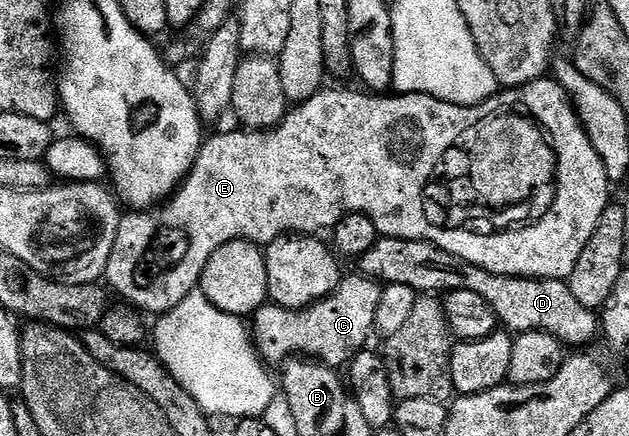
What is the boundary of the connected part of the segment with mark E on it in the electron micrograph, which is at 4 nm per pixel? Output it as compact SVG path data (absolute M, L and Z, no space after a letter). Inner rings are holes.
M545 76L525 86L501 89L494 97L479 102L477 106L450 104L425 94L393 93L385 96L383 93L363 93L325 88L310 96L310 100L293 105L283 120L272 129L237 128L238 130L232 130L229 134L205 137L192 170L177 186L176 193L171 198L151 210L128 212L121 217L118 236L114 240L114 252L110 252L110 260L104 273L107 285L112 290L116 289L124 297L121 299L125 303L141 312L149 310L152 316L159 316L182 304L188 293L199 287L200 277L210 256L214 256L214 252L218 252L222 244L241 240L267 244L293 232L301 236L312 236L320 232L316 230L323 226L334 228L347 214L365 214L376 225L377 235L429 242L495 274L508 274L512 278L561 280L567 280L571 276L574 264L578 264L578 256L582 256L582 248L586 248L590 236L594 236L594 228L598 228L602 212L610 205L610 181L598 152L590 142L590 136L576 114L576 108L554 77ZM514 100L532 102L532 108L540 110L540 116L554 114L552 130L556 140L562 142L564 160L588 158L588 164L592 162L592 172L566 174L566 170L562 170L564 180L560 180L560 186L592 186L586 188L588 204L582 210L572 210L572 204L546 204L546 200L542 200L540 228L536 216L536 230L514 232L514 238L518 238L514 240L514 244L506 244L506 238L470 238L470 234L462 236L460 232L440 232L438 228L432 228L424 218L420 192L434 164L450 146L450 142L444 142L444 128L450 122L456 122L456 118L460 118L462 122L470 122L472 118L472 122L476 122L478 118L492 112L492 108L498 108L500 114L504 108L508 108L508 102Z

